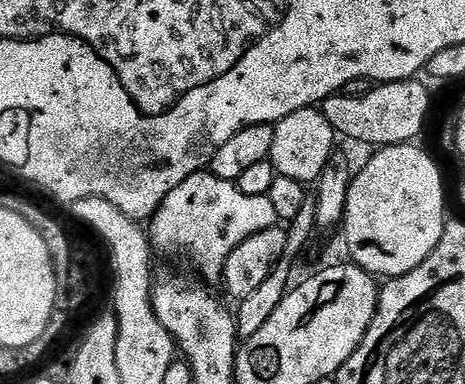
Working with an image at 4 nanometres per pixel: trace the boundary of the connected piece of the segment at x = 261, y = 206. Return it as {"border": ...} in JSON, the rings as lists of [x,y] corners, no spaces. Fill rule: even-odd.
{"border":[[[208,169],[186,177],[182,185],[171,188],[159,202],[160,207],[150,220],[153,248],[168,255],[181,251],[200,270],[199,278],[209,279],[204,280],[209,284],[223,280],[226,257],[230,257],[246,237],[254,237],[254,233],[262,233],[280,223],[274,204],[266,195],[250,197],[242,193],[233,180],[218,177]]]}

